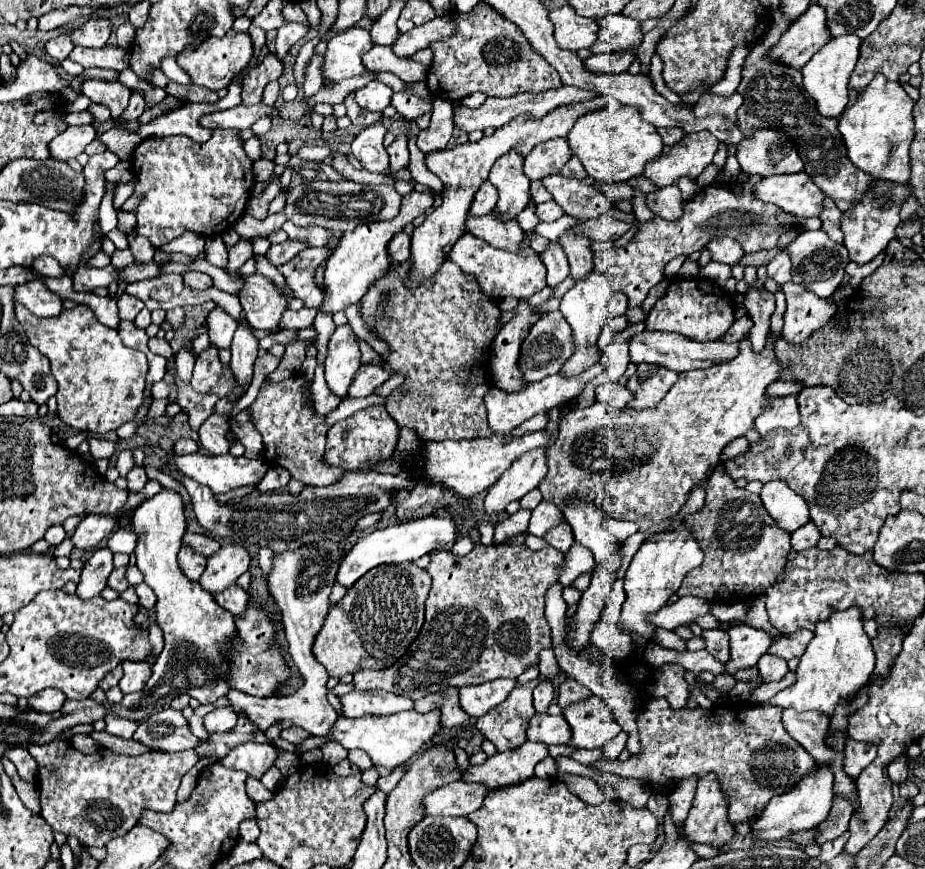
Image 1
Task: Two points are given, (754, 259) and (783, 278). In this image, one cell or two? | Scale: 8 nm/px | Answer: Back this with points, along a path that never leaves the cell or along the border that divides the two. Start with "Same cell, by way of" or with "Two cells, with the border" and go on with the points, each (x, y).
Two cells, with the border (768, 266), (769, 262), (771, 262), (771, 260), (773, 260), (773, 258), (777, 256), (777, 252), (779, 252), (779, 250), (782, 249)

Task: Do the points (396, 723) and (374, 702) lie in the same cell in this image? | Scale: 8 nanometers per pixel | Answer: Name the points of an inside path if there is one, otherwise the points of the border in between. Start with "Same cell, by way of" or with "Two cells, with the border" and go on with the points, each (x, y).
Two cells, with the border (343, 716), (349, 718), (363, 717), (367, 714), (386, 716), (396, 714), (399, 712), (411, 711), (413, 709)

